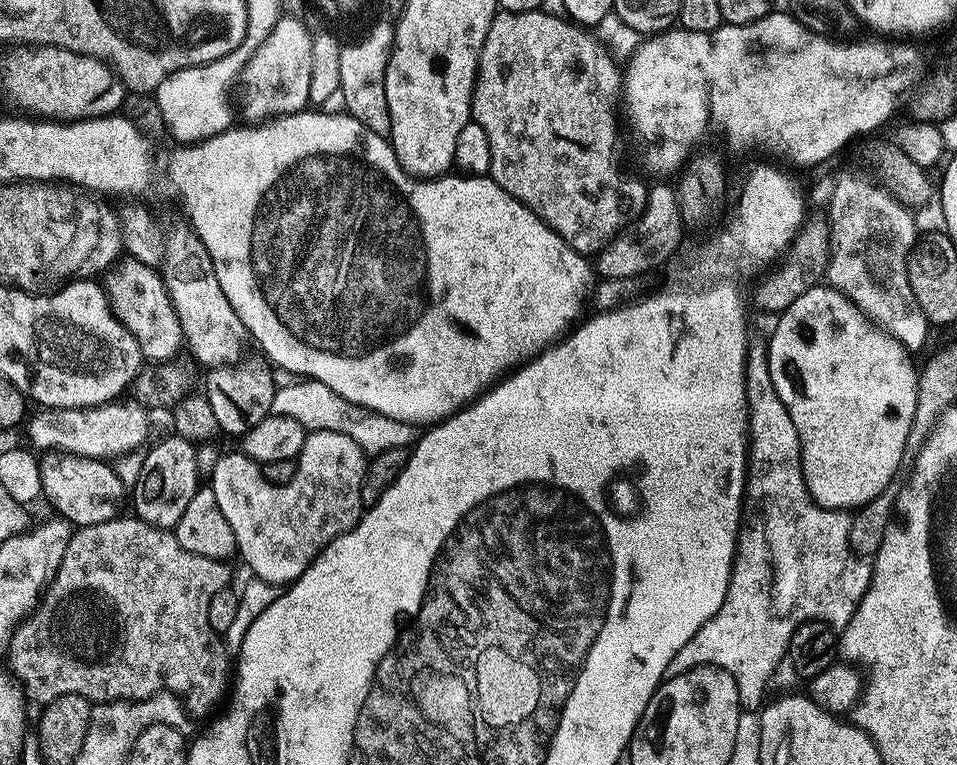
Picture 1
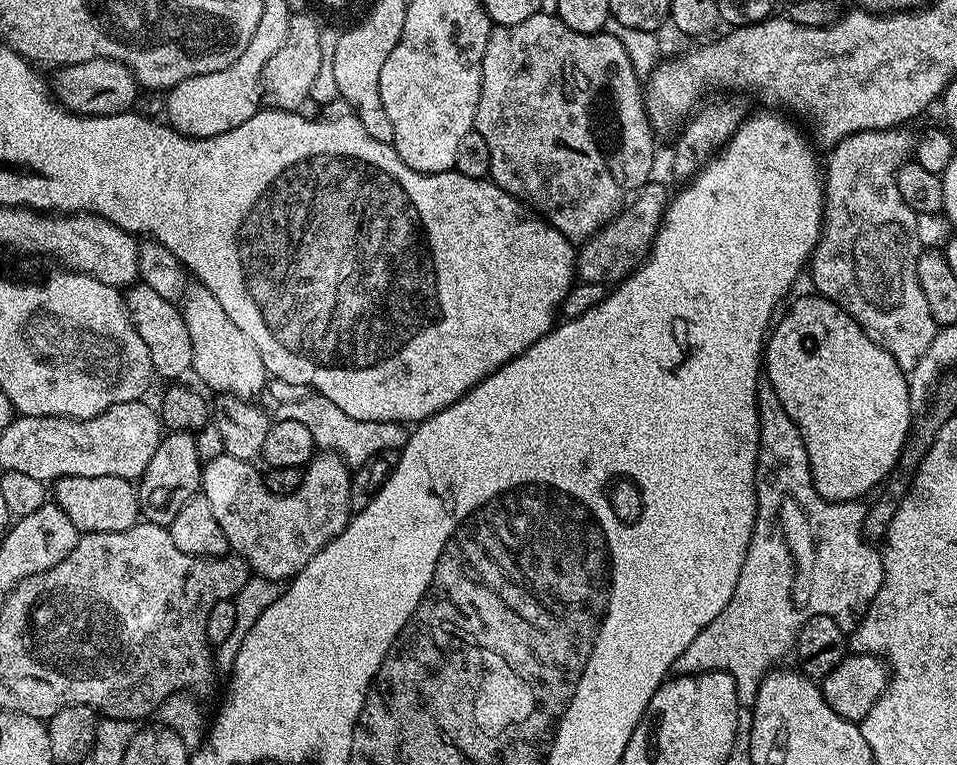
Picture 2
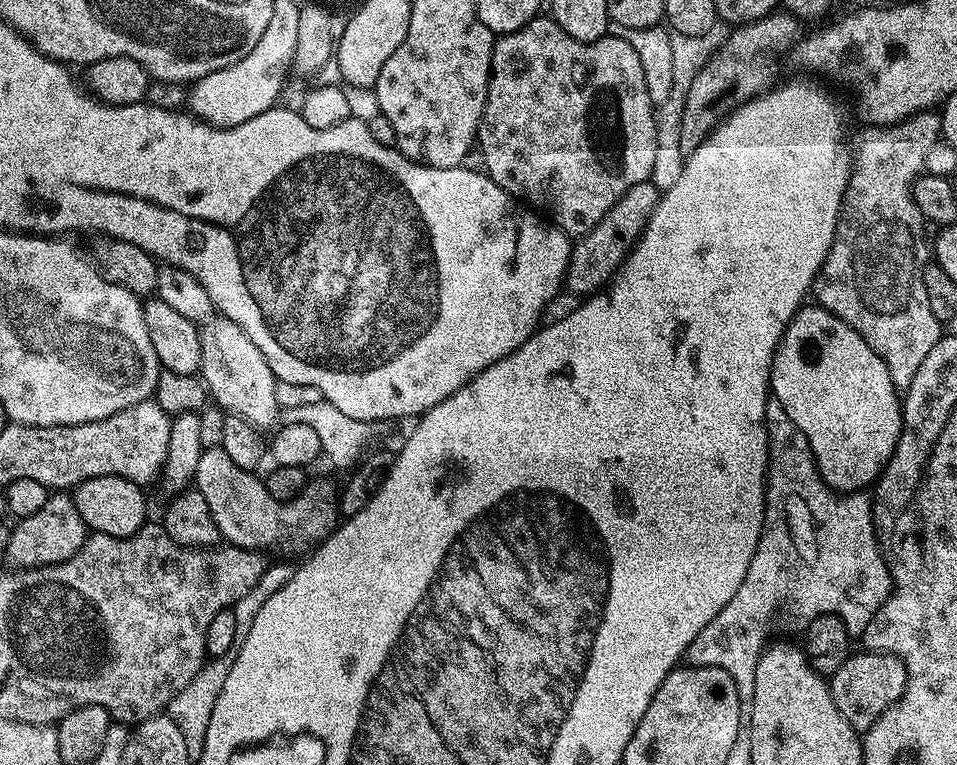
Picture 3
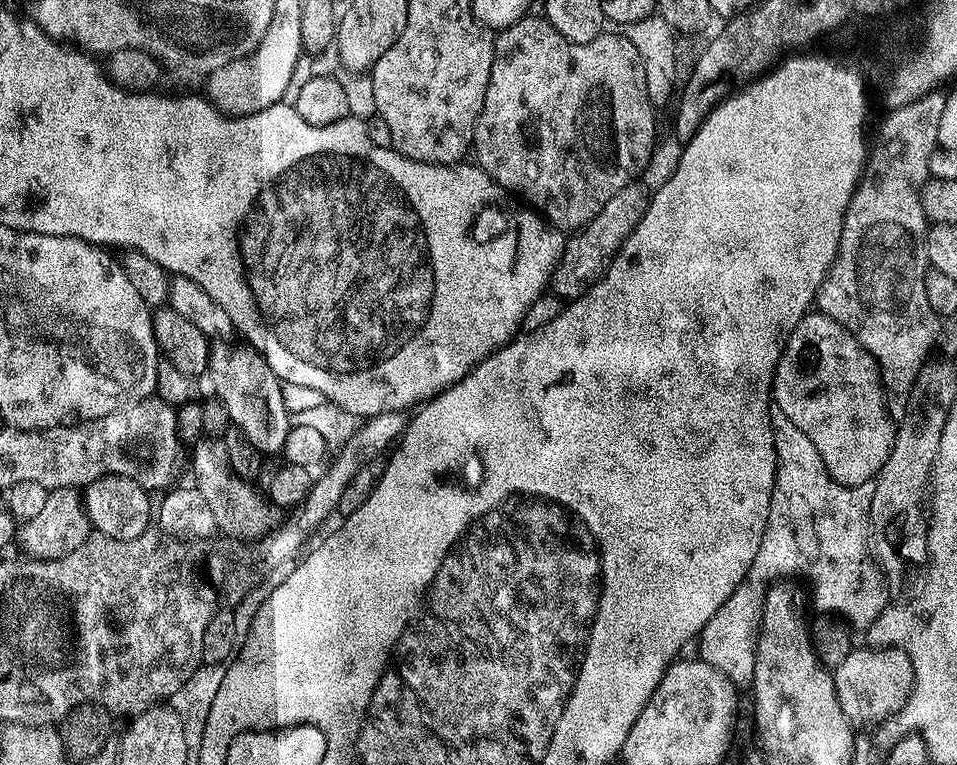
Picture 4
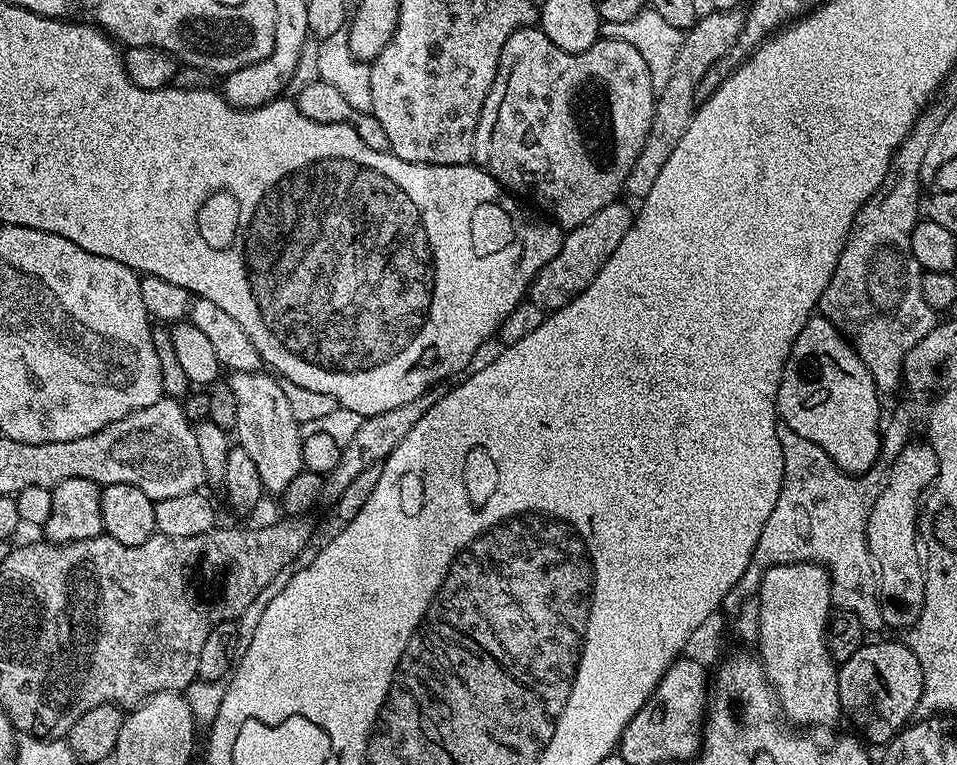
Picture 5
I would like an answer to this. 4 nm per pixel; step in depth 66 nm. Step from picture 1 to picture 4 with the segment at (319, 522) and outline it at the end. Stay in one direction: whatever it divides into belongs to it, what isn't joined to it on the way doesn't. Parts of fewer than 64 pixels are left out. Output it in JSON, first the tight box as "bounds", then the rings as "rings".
{"bounds":[191,438,266,540],"rings":[[[200,438],[191,445],[192,472],[196,475],[194,486],[205,496],[210,511],[214,513],[217,529],[225,536],[238,540],[254,540],[261,535],[260,519],[264,516],[266,500],[252,489],[253,485],[232,473],[230,454],[226,454],[223,438]]]}

